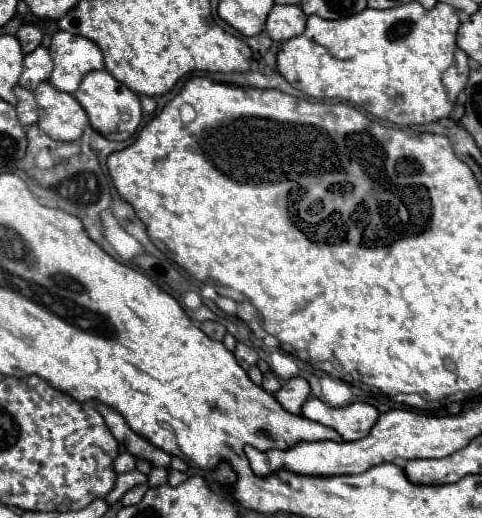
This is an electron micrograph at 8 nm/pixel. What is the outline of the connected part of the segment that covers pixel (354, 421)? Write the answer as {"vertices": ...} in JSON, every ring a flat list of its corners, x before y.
{"vertices":[[310,398,302,406,302,416,334,428,344,440,360,440,370,434,372,426,378,422,380,412,366,402,354,402,344,408,332,408,318,398]]}

